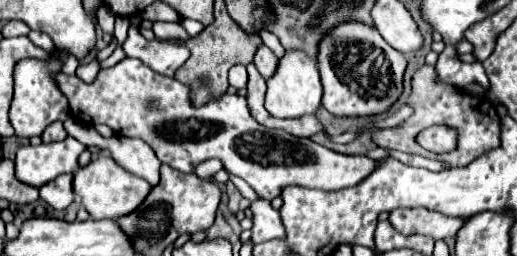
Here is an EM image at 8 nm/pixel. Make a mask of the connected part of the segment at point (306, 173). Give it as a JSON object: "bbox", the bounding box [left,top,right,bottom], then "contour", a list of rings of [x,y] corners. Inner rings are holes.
{"bbox":[55,58,377,200],"contour":[[[125,58],[113,68],[101,70],[93,84],[85,84],[77,76],[67,76],[63,72],[55,74],[55,84],[69,100],[73,118],[79,118],[87,124],[107,124],[119,136],[141,138],[153,148],[163,164],[169,164],[171,168],[185,174],[193,172],[193,168],[205,160],[219,158],[227,172],[243,178],[265,200],[281,196],[281,190],[291,184],[319,190],[341,190],[365,180],[365,176],[369,176],[377,164],[367,156],[345,156],[327,150],[309,138],[295,138],[285,130],[267,130],[265,126],[257,124],[257,120],[253,120],[247,110],[247,100],[239,94],[223,94],[211,98],[203,106],[193,106],[193,102],[189,100],[191,88],[187,84],[177,82],[175,78],[165,78],[135,58]]]}

